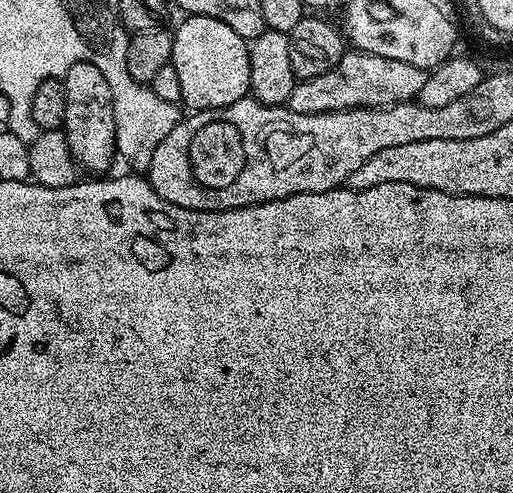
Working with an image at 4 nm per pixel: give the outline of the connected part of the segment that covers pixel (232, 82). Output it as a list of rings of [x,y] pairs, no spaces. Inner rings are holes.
[[[189,16],[183,17],[177,28],[172,32],[172,65],[174,70],[178,70],[178,82],[182,85],[182,104],[188,110],[203,110],[206,108],[225,108],[234,102],[245,99],[250,92],[250,58],[248,57],[249,41],[242,39],[238,34],[234,34],[234,30],[230,30],[230,26],[226,26],[226,22],[218,22],[218,18],[206,18],[205,16]]]

